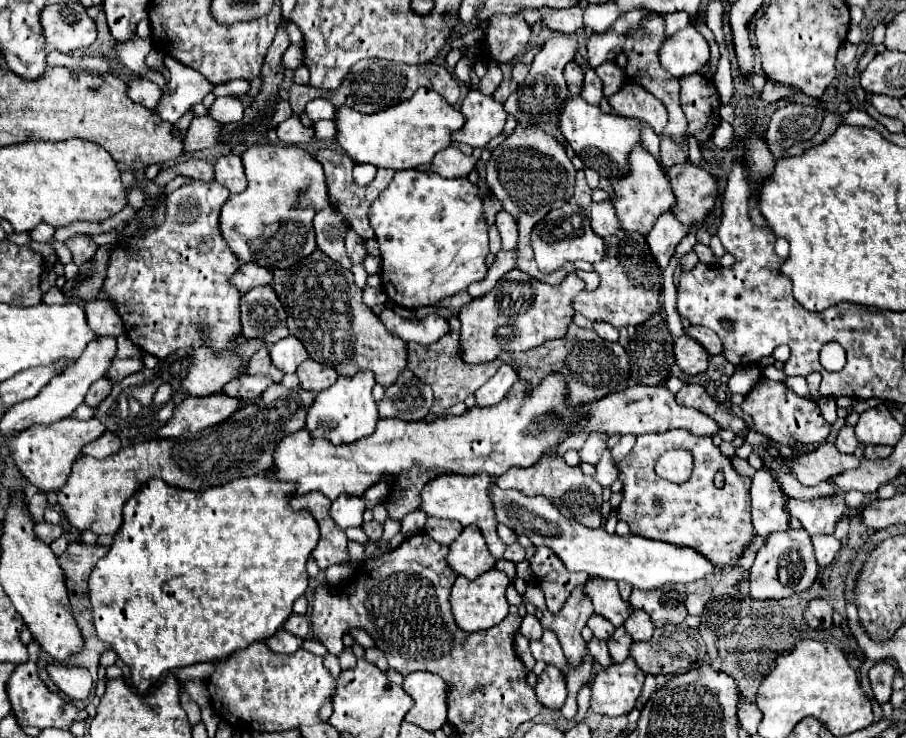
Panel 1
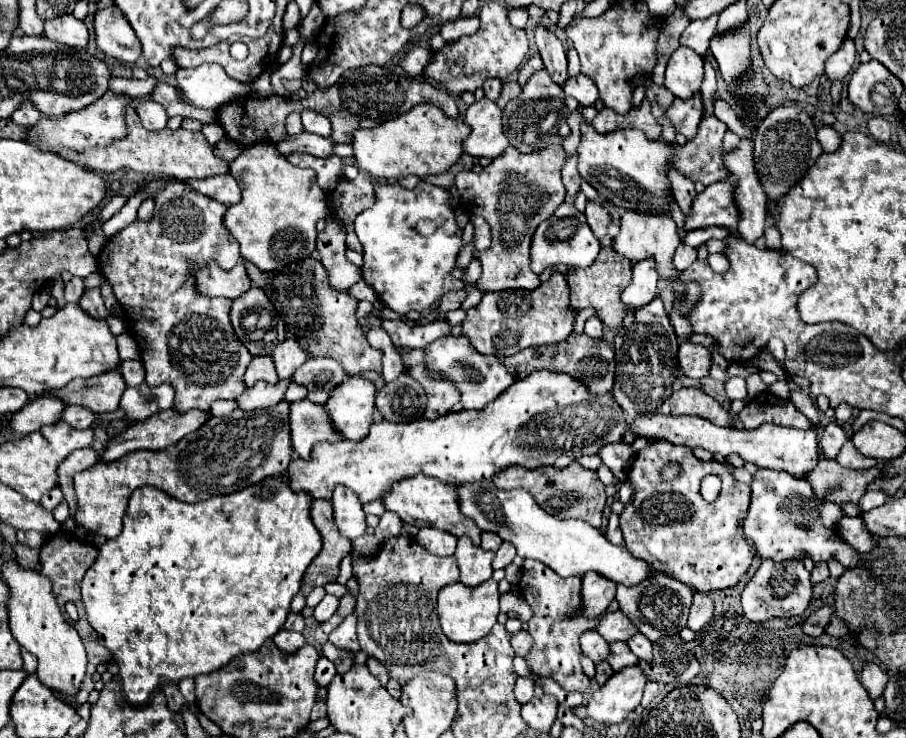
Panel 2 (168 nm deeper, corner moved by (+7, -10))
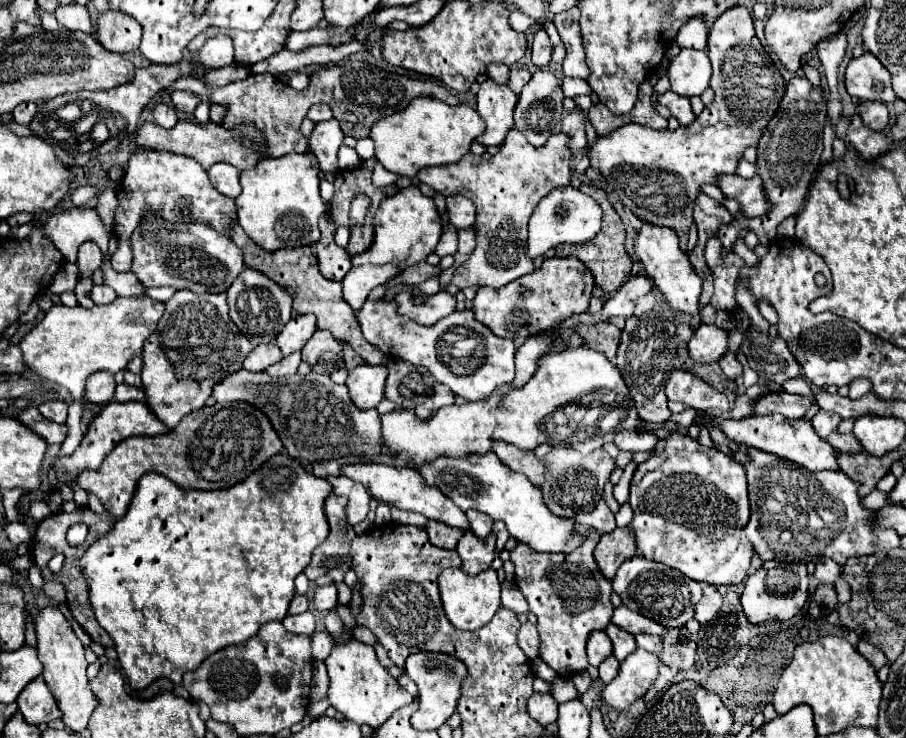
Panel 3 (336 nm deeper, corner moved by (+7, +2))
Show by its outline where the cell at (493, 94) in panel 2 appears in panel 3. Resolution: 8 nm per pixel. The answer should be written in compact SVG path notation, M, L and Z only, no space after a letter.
M491 63L485 73L489 75L489 79L497 81L499 85L505 85L507 79L509 79L509 67L507 65L501 65L501 63Z

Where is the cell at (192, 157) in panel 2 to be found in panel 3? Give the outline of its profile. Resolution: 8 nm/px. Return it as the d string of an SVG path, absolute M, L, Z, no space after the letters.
M145 121L139 129L137 129L137 137L135 137L135 145L143 147L143 149L155 149L155 151L169 151L169 153L177 153L177 155L185 155L191 157L195 161L199 161L199 165L203 169L209 169L215 163L229 163L233 167L237 167L239 171L249 169L251 165L257 163L257 159L261 159L259 153L255 153L253 149L245 147L241 143L241 137L249 137L255 143L261 143L263 137L261 133L257 133L257 129L253 125L241 125L235 131L227 131L217 123L205 123L205 125L197 125L197 123L189 123L189 121L179 121L173 129L163 129L157 123Z

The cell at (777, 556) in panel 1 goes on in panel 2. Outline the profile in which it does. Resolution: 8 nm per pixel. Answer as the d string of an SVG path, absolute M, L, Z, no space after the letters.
M763 561L741 595L743 615L753 623L769 621L775 617L781 619L799 617L805 613L811 601L811 587L813 585L809 581L809 571L803 567L801 561L783 561L783 563Z

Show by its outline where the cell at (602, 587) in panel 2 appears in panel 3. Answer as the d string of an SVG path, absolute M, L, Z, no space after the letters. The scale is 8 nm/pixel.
M617 527L613 533L601 535L593 555L595 555L595 561L601 569L601 573L605 573L605 577L609 577L609 581L611 581L615 577L615 571L619 569L619 565L623 561L627 561L629 557L637 555L635 537L627 527L623 527L623 529Z

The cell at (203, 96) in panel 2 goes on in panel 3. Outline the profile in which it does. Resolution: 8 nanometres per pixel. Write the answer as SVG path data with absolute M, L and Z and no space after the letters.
M217 35L209 39L201 51L197 53L195 63L201 69L221 69L233 63L233 41L225 35Z

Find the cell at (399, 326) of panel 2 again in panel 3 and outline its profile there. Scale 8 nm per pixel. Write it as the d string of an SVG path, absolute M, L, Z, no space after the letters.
M401 291L395 295L395 301L397 301L397 313L409 317L419 325L433 325L445 315L455 311L455 297L445 291L439 291L437 295L431 295L421 303L415 303L409 291Z

